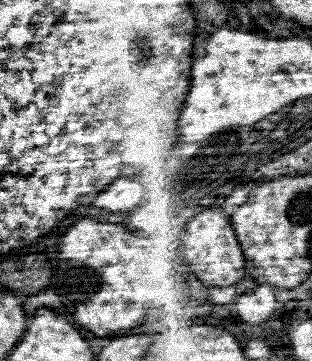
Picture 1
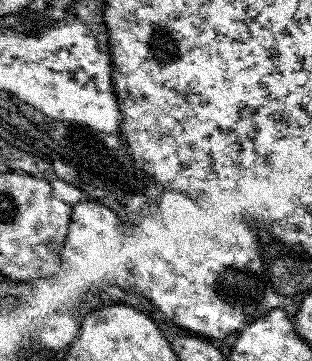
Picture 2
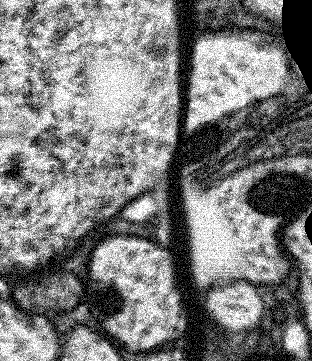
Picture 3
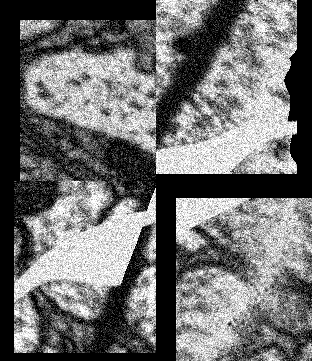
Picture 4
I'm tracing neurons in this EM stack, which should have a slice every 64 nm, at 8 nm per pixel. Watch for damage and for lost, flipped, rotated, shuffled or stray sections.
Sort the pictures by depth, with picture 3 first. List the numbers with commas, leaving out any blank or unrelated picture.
3, 4, 1, 2

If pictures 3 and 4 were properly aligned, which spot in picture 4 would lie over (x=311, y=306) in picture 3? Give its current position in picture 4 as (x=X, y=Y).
(x=29, y=326)

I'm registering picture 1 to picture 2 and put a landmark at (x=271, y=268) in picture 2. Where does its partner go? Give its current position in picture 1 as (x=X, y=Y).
(x=47, y=263)

